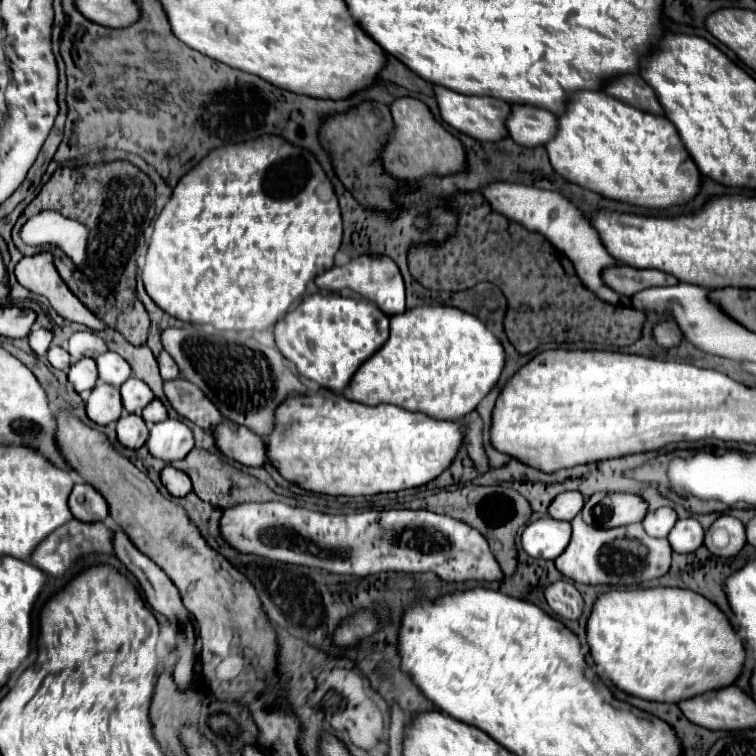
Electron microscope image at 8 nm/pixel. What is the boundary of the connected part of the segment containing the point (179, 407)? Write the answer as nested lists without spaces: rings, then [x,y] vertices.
[[[176,378],[170,382],[164,382],[164,392],[166,392],[166,398],[170,400],[172,408],[180,416],[192,420],[204,432],[212,434],[214,428],[220,426],[222,416],[220,416],[218,408],[204,396],[204,392],[200,392],[200,388],[196,388],[188,380]]]

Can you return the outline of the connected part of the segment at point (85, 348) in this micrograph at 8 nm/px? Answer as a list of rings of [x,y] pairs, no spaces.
[[[74,332],[68,338],[68,354],[72,356],[72,360],[80,360],[82,356],[88,358],[96,358],[98,354],[106,352],[106,344],[100,336],[96,336],[94,332]]]

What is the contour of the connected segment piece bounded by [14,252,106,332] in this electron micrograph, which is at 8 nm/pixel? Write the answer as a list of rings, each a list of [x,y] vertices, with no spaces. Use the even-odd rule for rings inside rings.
[[[40,252],[40,254],[34,254],[34,256],[24,256],[24,258],[16,264],[14,274],[16,274],[16,280],[18,280],[24,288],[28,288],[28,290],[34,292],[34,294],[46,296],[48,302],[50,302],[50,306],[52,306],[62,318],[72,320],[72,322],[78,322],[78,324],[84,324],[84,326],[88,326],[88,328],[92,328],[92,330],[98,330],[98,332],[106,328],[106,326],[68,290],[68,286],[64,284],[64,280],[60,278],[60,274],[56,272],[56,268],[54,268],[54,264],[52,264],[52,254],[50,254],[50,252]]]

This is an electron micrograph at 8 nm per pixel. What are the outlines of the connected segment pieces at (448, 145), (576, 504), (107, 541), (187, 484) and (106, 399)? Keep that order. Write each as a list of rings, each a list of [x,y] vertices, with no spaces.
[[[408,96],[396,98],[390,104],[390,112],[394,120],[394,130],[380,150],[380,160],[388,174],[402,180],[416,180],[428,172],[450,174],[464,168],[464,146],[434,120],[424,102]]]
[[[562,492],[560,496],[556,496],[550,506],[548,506],[548,514],[556,520],[566,520],[570,522],[584,506],[582,494],[580,492]]]
[[[70,520],[68,524],[64,524],[62,528],[58,528],[56,532],[52,532],[38,548],[36,554],[32,556],[32,560],[36,562],[36,566],[54,576],[54,578],[62,578],[74,562],[78,562],[84,556],[90,556],[92,552],[96,554],[108,554],[114,556],[114,544],[112,544],[112,534],[114,530],[110,526],[106,526],[104,522],[80,522],[80,520]]]
[[[170,464],[164,466],[164,470],[160,472],[160,480],[166,486],[166,490],[172,496],[186,496],[192,490],[192,482],[188,478],[188,474],[178,472],[176,468],[172,468]]]
[[[98,382],[86,400],[86,414],[92,422],[100,426],[108,426],[120,418],[122,412],[122,400],[120,390],[116,386]]]

